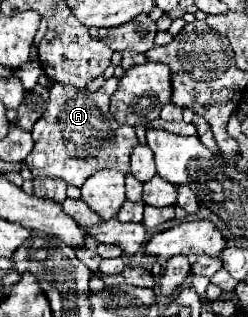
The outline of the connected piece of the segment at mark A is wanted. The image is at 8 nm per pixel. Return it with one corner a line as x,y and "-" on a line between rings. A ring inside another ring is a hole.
113,76
97,92
52,84
49,104
43,116
33,126
33,152
25,164
35,178
61,178
71,186
81,188
85,180
103,168
115,168
129,174
129,156
137,146
137,136
131,126
119,126
109,112
109,98
117,90
119,80

